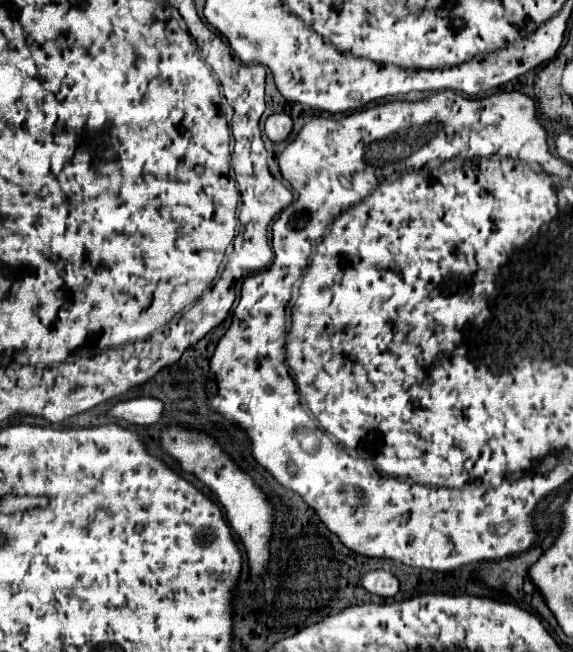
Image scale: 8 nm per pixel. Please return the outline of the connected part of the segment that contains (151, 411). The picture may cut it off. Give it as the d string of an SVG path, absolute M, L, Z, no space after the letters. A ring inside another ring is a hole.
M142 397L142 399L130 399L124 403L118 403L110 415L116 419L122 419L132 425L154 425L162 419L166 413L166 407L162 401L152 399L152 397Z

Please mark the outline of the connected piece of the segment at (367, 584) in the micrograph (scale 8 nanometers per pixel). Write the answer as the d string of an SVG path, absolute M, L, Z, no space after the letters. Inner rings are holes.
M370 571L362 577L362 585L366 591L380 597L394 597L398 593L398 579L390 571Z

